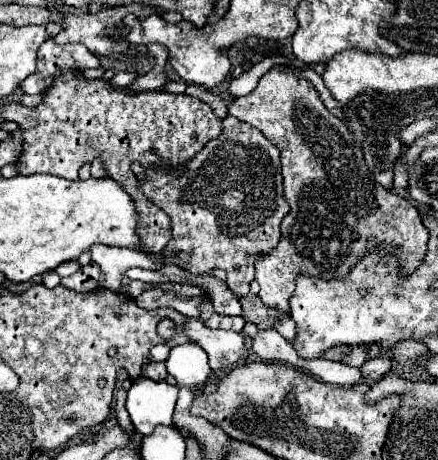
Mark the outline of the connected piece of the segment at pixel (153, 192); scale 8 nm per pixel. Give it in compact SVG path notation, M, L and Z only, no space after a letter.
M227 116L223 120L223 134L211 140L177 176L165 178L165 174L151 168L147 168L145 174L147 180L141 182L143 194L171 218L173 236L163 250L163 258L171 262L175 254L179 258L177 264L191 274L221 268L227 274L227 286L237 298L249 294L249 284L255 276L255 262L277 248L281 220L289 214L289 204L283 196L279 150L251 124Z

